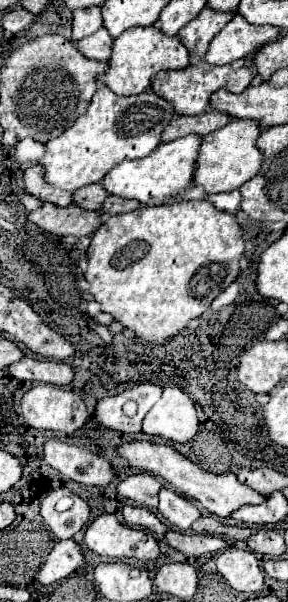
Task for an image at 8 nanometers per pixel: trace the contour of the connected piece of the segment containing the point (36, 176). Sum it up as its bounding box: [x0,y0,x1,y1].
[23,164,71,206]

